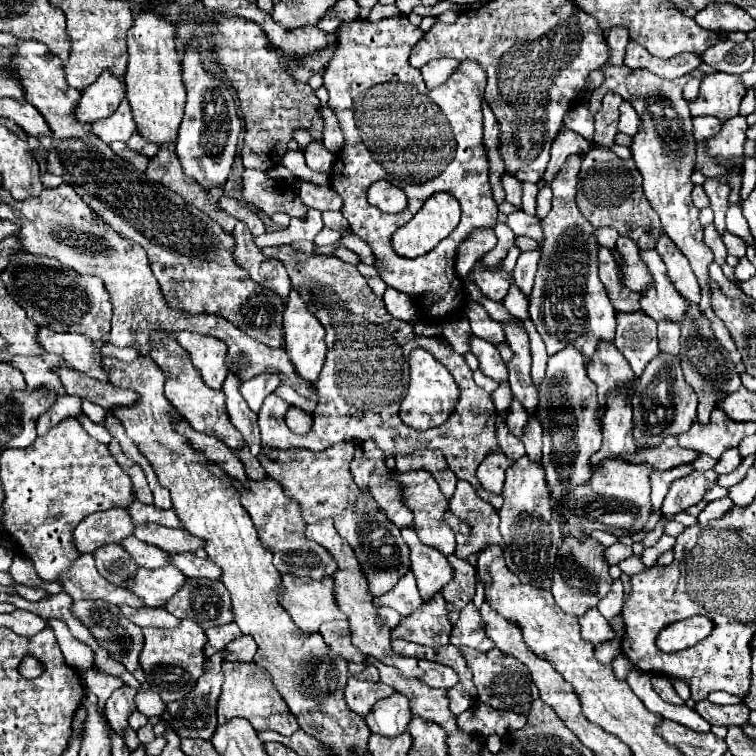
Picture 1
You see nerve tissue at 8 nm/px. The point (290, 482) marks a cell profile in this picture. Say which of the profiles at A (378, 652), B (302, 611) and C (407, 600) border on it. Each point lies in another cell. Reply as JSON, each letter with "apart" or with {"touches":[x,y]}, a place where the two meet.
{"A":{"touches":[351,549]},"B":"apart","C":{"touches":[394,584]}}

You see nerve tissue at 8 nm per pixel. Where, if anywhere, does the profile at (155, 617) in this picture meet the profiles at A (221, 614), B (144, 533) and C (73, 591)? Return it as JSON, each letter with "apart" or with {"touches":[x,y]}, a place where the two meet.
{"A":{"touches":[172,613]},"B":"apart","C":{"touches":[132,608]}}

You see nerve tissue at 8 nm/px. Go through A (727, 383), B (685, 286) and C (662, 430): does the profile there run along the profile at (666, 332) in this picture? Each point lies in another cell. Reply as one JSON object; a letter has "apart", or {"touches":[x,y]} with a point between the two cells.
{"A":{"touches":[679,338]},"B":"apart","C":{"touches":[668,352]}}

